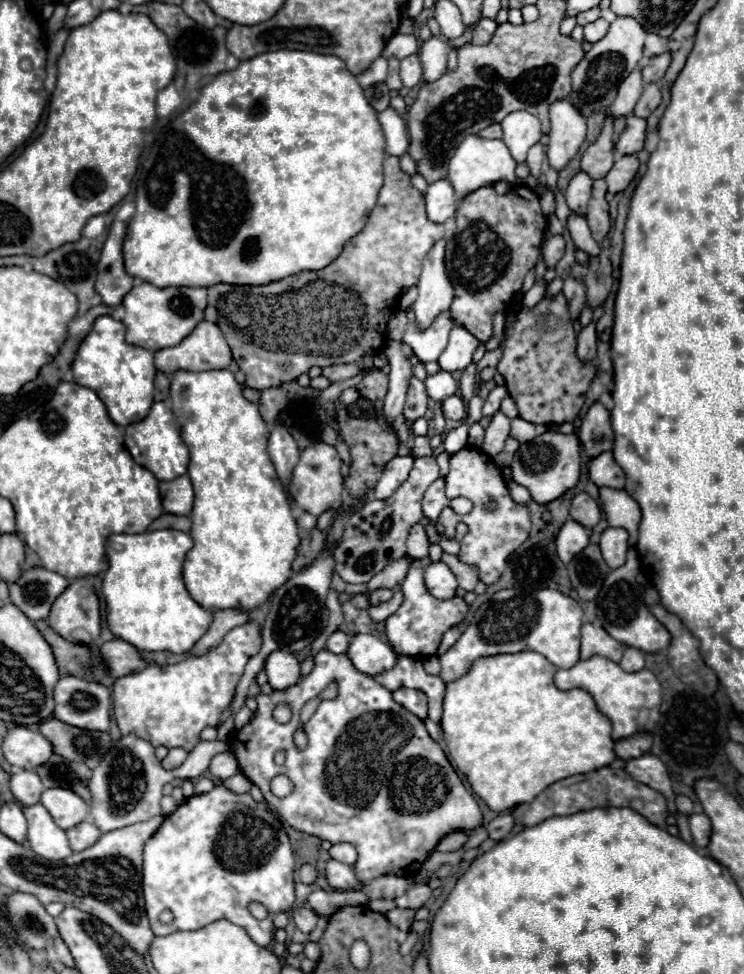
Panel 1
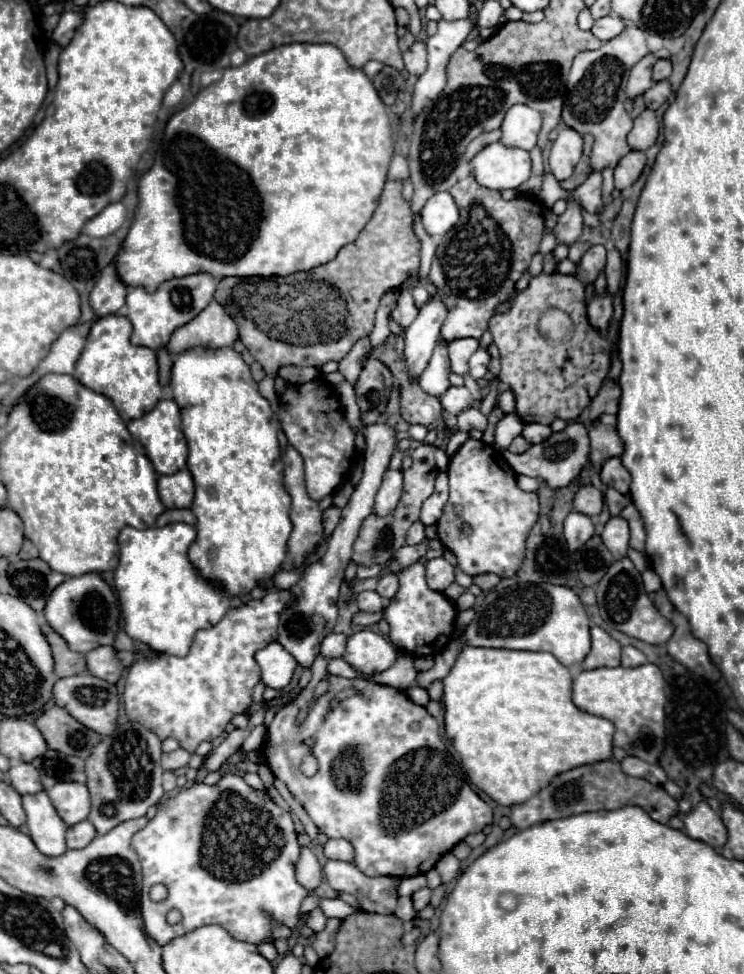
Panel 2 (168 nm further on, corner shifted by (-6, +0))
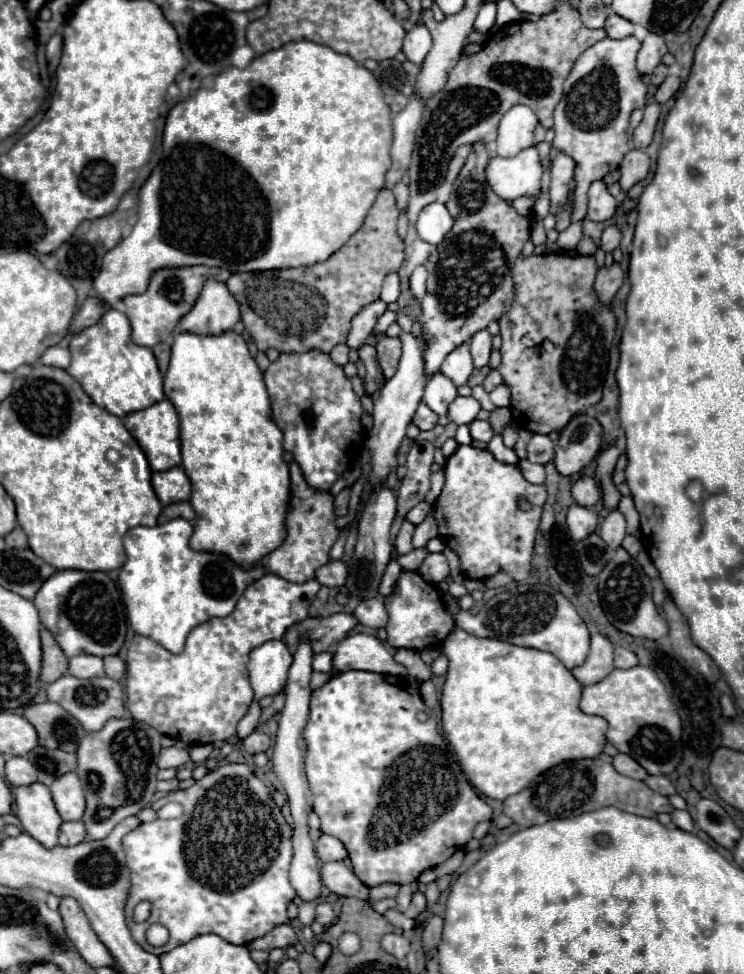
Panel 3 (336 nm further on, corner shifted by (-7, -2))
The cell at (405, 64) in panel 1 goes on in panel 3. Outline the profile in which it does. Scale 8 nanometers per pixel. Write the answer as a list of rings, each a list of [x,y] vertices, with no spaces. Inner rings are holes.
[[[417,21],[407,31],[407,35],[403,39],[403,53],[405,53],[405,57],[411,63],[421,65],[425,55],[429,53],[429,49],[431,49],[431,33],[429,33],[429,29],[421,21]]]

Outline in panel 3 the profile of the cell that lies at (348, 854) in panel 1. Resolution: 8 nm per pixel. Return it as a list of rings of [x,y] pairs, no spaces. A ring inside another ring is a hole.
[[[321,835],[315,843],[315,851],[317,851],[317,857],[325,863],[325,861],[343,861],[347,859],[347,849],[345,845],[333,837],[333,835]]]

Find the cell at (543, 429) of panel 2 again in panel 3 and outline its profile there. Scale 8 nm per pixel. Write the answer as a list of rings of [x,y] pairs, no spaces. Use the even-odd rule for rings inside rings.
[[[533,435],[533,439],[527,445],[527,453],[529,453],[527,459],[531,463],[545,465],[553,459],[553,451],[555,451],[555,445],[547,435]]]

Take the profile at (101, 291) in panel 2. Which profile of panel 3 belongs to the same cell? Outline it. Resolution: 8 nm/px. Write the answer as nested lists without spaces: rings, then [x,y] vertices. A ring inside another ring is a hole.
[[[89,297],[89,299],[85,301],[85,305],[81,307],[81,311],[75,315],[69,331],[71,331],[71,333],[77,333],[77,331],[81,331],[81,329],[85,329],[85,327],[95,325],[95,321],[99,321],[99,317],[101,317],[103,311],[105,311],[105,305],[99,303],[95,297]]]

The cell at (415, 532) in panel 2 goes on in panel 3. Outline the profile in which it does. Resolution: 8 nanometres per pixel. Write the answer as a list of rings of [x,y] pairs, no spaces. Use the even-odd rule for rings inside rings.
[[[403,521],[401,529],[399,529],[399,535],[397,535],[397,539],[395,539],[395,551],[397,551],[399,555],[405,555],[405,553],[413,551],[413,545],[411,545],[413,531],[415,531],[415,525],[411,525],[409,521]]]

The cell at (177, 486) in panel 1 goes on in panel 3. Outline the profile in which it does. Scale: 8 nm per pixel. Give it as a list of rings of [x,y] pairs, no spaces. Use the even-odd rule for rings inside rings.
[[[173,467],[169,471],[153,473],[151,485],[161,505],[171,505],[177,501],[187,501],[191,497],[191,481],[181,467]]]

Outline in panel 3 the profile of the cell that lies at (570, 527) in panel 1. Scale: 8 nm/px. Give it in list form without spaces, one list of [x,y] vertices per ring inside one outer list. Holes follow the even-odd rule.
[[[577,503],[569,507],[567,525],[569,525],[573,541],[581,541],[589,533],[593,533],[595,527],[597,527],[597,523],[599,523],[597,513],[591,511],[589,507],[583,507],[583,505],[577,505]]]

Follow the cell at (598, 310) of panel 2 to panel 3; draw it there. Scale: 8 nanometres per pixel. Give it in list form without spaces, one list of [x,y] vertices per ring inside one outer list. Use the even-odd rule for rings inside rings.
[[[613,263],[611,267],[601,267],[595,279],[595,291],[599,295],[599,301],[609,305],[621,283],[623,283],[623,269],[619,263]]]

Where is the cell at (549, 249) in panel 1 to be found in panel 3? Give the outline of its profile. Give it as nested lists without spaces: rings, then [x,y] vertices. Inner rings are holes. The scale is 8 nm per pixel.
[[[605,37],[581,53],[565,81],[563,103],[555,107],[553,147],[575,161],[577,189],[571,221],[585,217],[589,185],[617,169],[629,151],[629,117],[635,109],[645,107],[647,97],[647,85],[641,81],[641,75],[635,69],[639,49],[641,43],[635,37],[625,37],[621,41]]]

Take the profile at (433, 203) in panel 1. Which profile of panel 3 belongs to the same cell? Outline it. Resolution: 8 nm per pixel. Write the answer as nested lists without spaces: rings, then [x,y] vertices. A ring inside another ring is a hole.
[[[443,203],[427,205],[419,213],[415,223],[417,235],[431,245],[439,245],[443,237],[451,231],[451,227],[453,227],[453,217],[447,213],[447,207]]]

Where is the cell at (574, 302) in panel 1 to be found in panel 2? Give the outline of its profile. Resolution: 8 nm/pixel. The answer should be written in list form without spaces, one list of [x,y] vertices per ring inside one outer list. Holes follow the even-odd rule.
[[[594,245],[594,247],[590,247],[582,255],[580,265],[576,269],[576,277],[580,279],[580,283],[590,285],[604,271],[604,263],[606,263],[606,249],[604,249],[604,245]]]

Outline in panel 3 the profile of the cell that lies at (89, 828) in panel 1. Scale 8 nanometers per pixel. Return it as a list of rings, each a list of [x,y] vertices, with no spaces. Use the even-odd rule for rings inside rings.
[[[69,821],[69,823],[61,823],[59,827],[59,845],[77,845],[85,839],[85,829],[81,821]]]

